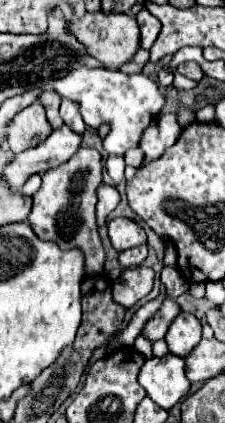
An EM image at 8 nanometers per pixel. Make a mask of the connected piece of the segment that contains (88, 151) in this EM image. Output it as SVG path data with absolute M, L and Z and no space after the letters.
M80 148L68 162L42 174L42 186L32 196L34 206L28 216L28 224L40 240L50 240L62 250L78 248L84 254L84 268L88 274L100 274L106 260L94 216L96 190L102 184L102 172L104 166L100 152L96 148Z

